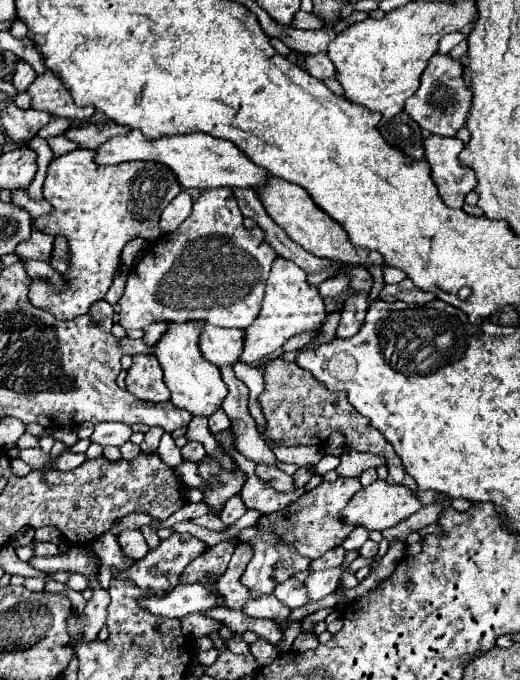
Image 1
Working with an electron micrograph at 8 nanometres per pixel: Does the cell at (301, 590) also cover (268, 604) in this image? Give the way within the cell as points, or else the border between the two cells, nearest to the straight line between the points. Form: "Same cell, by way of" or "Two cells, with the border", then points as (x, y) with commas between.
Two cells, with the border (273, 594), (281, 603), (284, 603), (292, 610)

